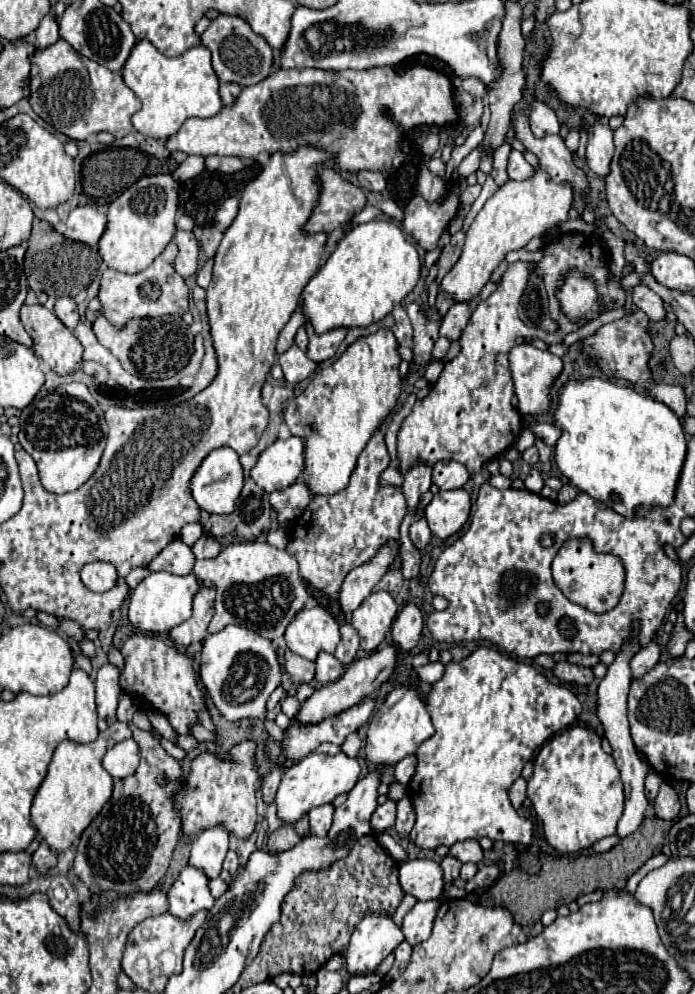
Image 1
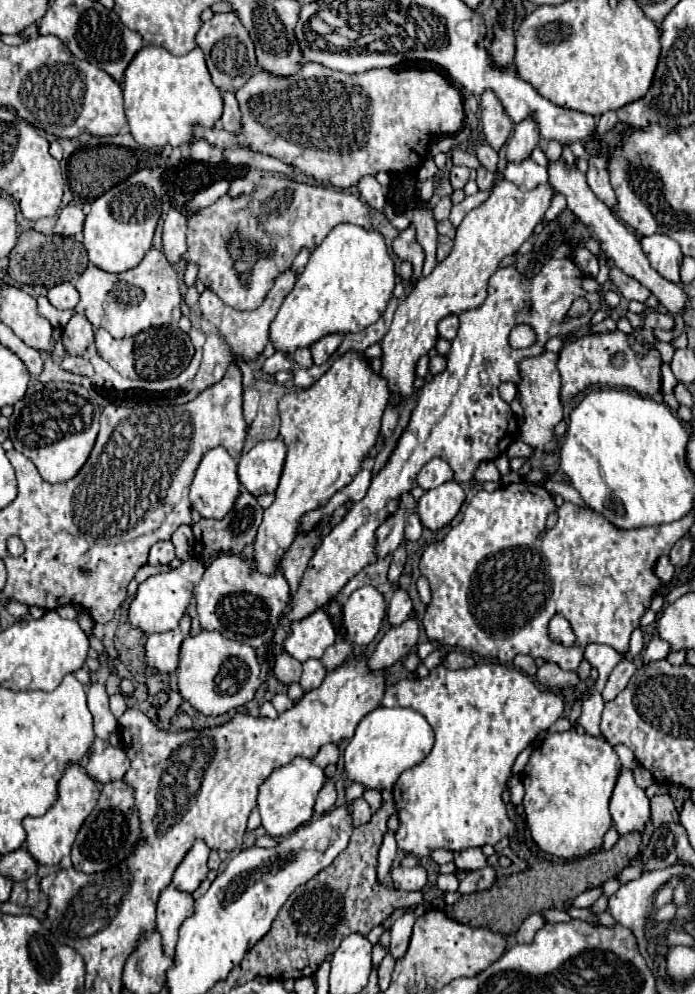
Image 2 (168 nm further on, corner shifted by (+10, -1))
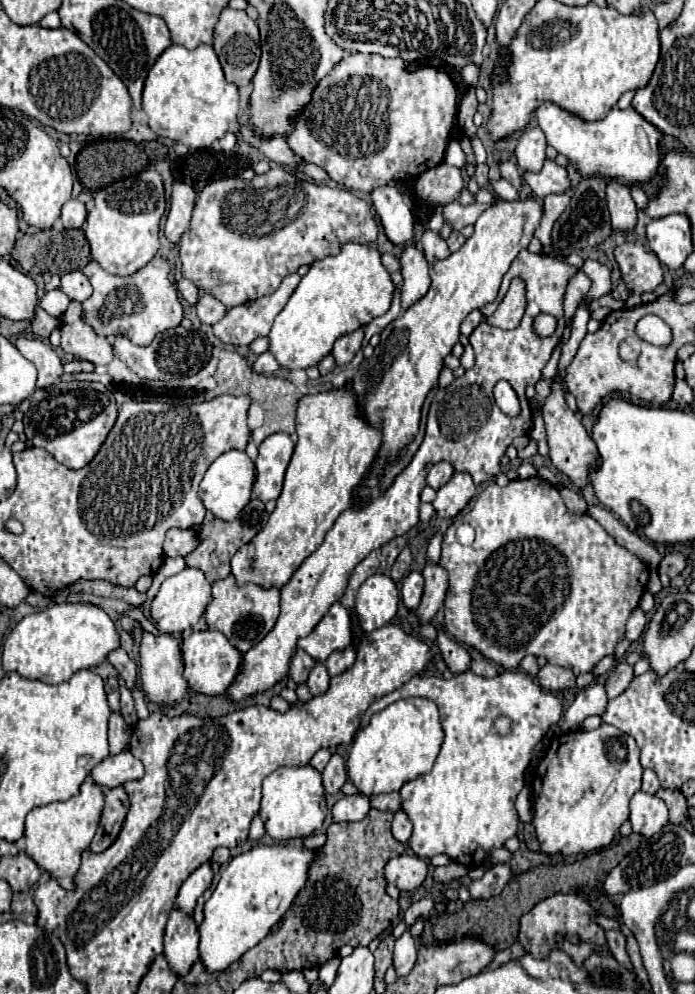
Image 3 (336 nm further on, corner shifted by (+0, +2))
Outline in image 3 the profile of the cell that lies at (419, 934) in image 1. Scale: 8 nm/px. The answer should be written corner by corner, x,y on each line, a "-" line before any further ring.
409,930
403,932
403,936
395,942
395,954
393,954
393,966
399,976
407,976
417,960
417,940
411,936

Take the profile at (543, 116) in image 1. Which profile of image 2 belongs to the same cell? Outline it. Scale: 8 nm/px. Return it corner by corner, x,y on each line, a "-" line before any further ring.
525,119
515,125
511,137
507,139
507,161
511,163
521,163
529,159
531,151
539,145
539,127
533,119

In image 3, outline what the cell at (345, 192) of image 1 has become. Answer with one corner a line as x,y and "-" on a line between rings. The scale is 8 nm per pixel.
275,166
249,182
223,178
207,184
199,192
189,232
179,240
181,272
201,290
231,308
273,294
285,276
297,272
301,264
311,266
315,260
321,260
321,256
329,256
333,244
341,244
341,240
361,240
365,244
377,240
377,222
369,204
345,188
307,182
287,168

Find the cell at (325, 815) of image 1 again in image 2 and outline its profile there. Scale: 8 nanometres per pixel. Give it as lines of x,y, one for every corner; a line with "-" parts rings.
325,777
325,785
321,787
319,795
317,795
317,803
315,803
315,813
327,813
333,805
335,805
337,793
335,793
335,783

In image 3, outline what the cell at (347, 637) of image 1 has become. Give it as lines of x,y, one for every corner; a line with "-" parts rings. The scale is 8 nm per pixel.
343,648
343,650
333,652
325,660
325,666
327,666
327,670
329,670
331,676
337,676
337,674
345,672
345,668
353,666
353,662
355,662
355,650
353,648

